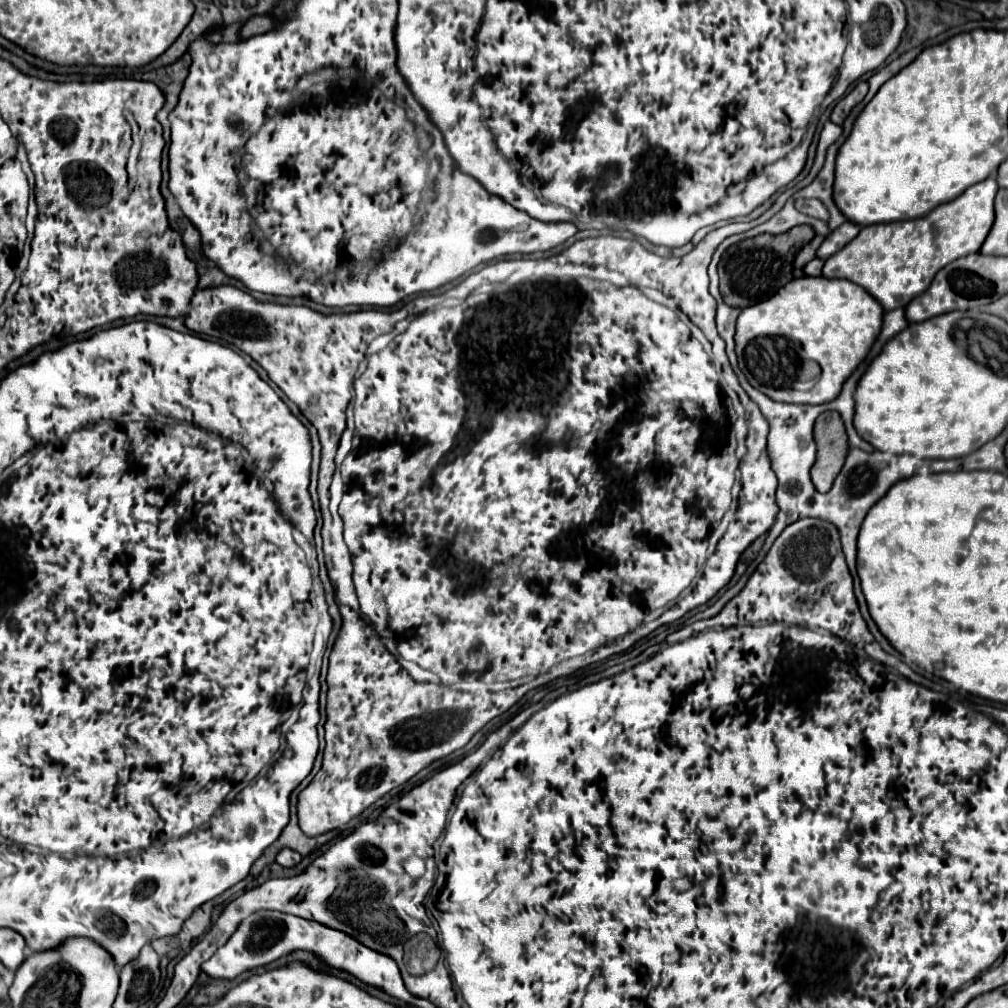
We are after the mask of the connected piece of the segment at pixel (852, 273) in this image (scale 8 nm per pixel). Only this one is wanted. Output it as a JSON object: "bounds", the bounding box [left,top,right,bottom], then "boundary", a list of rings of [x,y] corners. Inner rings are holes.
{"bounds":[823,177,997,311],"boundary":[[[989,177],[969,187],[957,199],[935,207],[925,217],[867,225],[847,247],[825,261],[823,275],[829,279],[849,279],[865,287],[883,307],[889,307],[885,311],[905,307],[931,285],[931,279],[941,267],[981,249],[995,221],[993,201],[997,191],[997,179]]]}

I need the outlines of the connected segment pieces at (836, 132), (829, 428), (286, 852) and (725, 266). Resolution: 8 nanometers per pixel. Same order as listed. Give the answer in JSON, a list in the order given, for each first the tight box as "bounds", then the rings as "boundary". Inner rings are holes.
[{"bounds":[817,121,841,159],"boundary":[[[827,121],[823,131],[821,131],[821,137],[819,137],[819,145],[817,145],[817,159],[825,159],[825,153],[827,153],[827,147],[833,145],[841,135],[841,127]]]},{"bounds":[811,411,849,493],"boundary":[[[825,411],[817,417],[815,443],[817,443],[817,461],[811,469],[811,479],[815,489],[819,489],[821,493],[827,493],[849,453],[845,425],[839,413]]]},{"bounds":[277,849,301,867],"boundary":[[[281,849],[279,855],[277,855],[277,863],[283,865],[283,867],[293,867],[299,861],[301,861],[301,855],[297,851],[293,851],[293,849]]]},{"bounds":[719,225,815,307],"boundary":[[[799,225],[781,235],[757,235],[753,241],[741,241],[731,245],[719,265],[721,295],[731,307],[751,307],[775,295],[777,289],[793,279],[793,261],[797,251],[815,237],[813,227]]]}]

